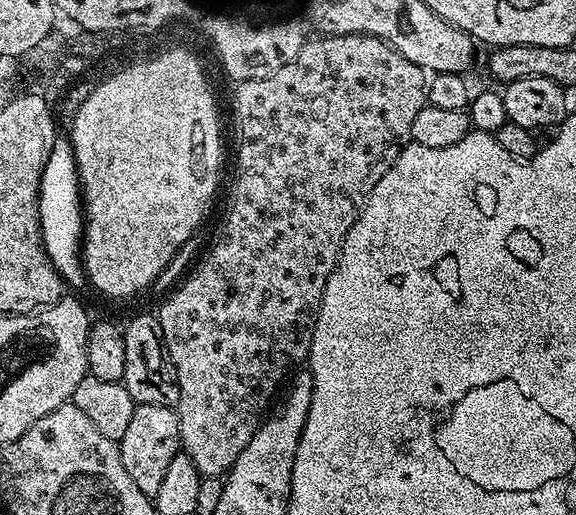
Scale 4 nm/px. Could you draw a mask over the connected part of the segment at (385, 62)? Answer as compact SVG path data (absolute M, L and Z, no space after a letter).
M325 34L322 40L310 39L299 50L299 54L295 54L295 58L287 62L287 66L275 70L275 74L265 79L242 80L234 88L237 88L233 92L233 124L237 127L237 169L233 172L233 189L229 192L229 201L225 204L221 225L218 226L213 241L207 244L203 255L192 265L188 275L165 296L170 295L162 302L161 309L156 309L155 312L163 330L165 349L177 371L179 402L175 411L181 431L181 451L187 454L187 458L191 458L191 462L195 462L195 470L199 470L202 476L224 477L228 473L235 458L243 454L243 446L247 446L247 442L255 438L255 430L259 430L287 377L294 369L308 361L315 322L323 302L323 290L327 286L327 278L336 269L341 244L347 238L347 230L355 226L359 214L365 209L371 190L375 190L375 182L379 182L379 178L387 174L395 158L399 158L402 148L410 143L411 126L415 126L415 116L427 103L425 69L415 66L415 62L407 62L407 58L403 58L399 50L392 48L388 40L363 34Z

